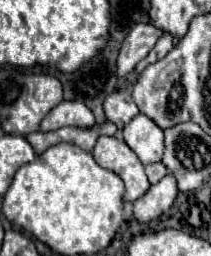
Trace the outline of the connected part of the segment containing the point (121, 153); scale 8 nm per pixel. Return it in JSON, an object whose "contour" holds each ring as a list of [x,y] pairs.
{"contour":[[[102,136],[102,138],[98,138],[92,154],[94,154],[94,160],[98,162],[98,166],[116,172],[124,180],[124,184],[126,184],[124,200],[126,202],[130,202],[130,204],[136,202],[150,188],[150,182],[144,174],[144,164],[128,148],[126,142],[118,140],[114,136]]]}

